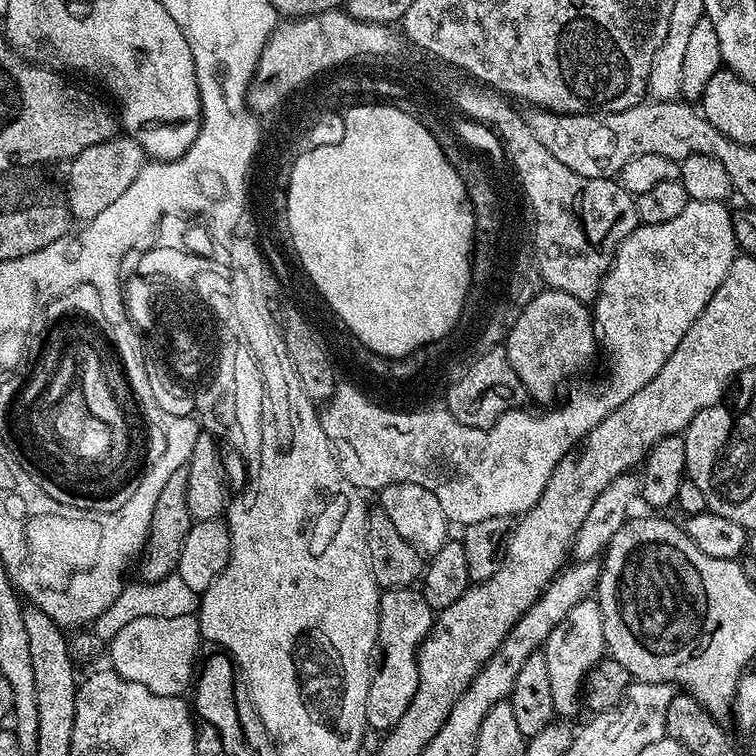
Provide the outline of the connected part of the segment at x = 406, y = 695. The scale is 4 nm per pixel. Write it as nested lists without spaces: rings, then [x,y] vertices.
[[[415,587],[390,588],[380,593],[378,614],[378,663],[371,673],[366,694],[368,728],[387,733],[400,721],[418,690],[416,651],[432,628],[434,609],[426,602],[423,591]]]

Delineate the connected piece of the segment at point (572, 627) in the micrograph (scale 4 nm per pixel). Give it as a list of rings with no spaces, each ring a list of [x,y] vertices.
[[[595,598],[578,602],[578,606],[574,606],[570,610],[570,614],[566,614],[566,618],[562,618],[562,622],[558,622],[558,626],[554,626],[550,638],[546,638],[542,651],[546,658],[546,667],[550,670],[550,694],[554,697],[556,716],[568,718],[564,716],[572,716],[579,708],[582,708],[584,681],[588,679],[588,675],[593,666],[600,660],[605,659],[606,656],[604,646],[604,619],[602,618],[600,603],[598,603]]]

